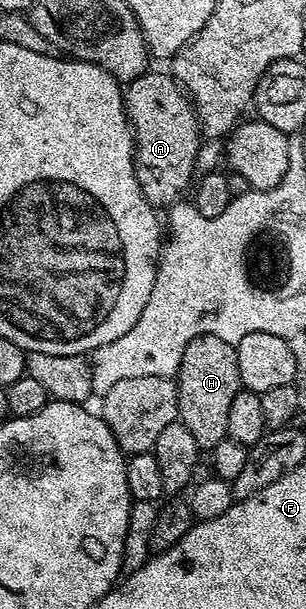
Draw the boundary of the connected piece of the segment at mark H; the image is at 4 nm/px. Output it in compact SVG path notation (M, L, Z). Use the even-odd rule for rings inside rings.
M211 335L196 337L184 349L178 366L176 382L178 384L178 419L188 429L188 433L192 433L192 437L196 437L199 452L209 453L214 450L216 445L220 445L220 441L228 438L228 408L231 407L236 393L243 390L235 344L220 341L220 337Z

